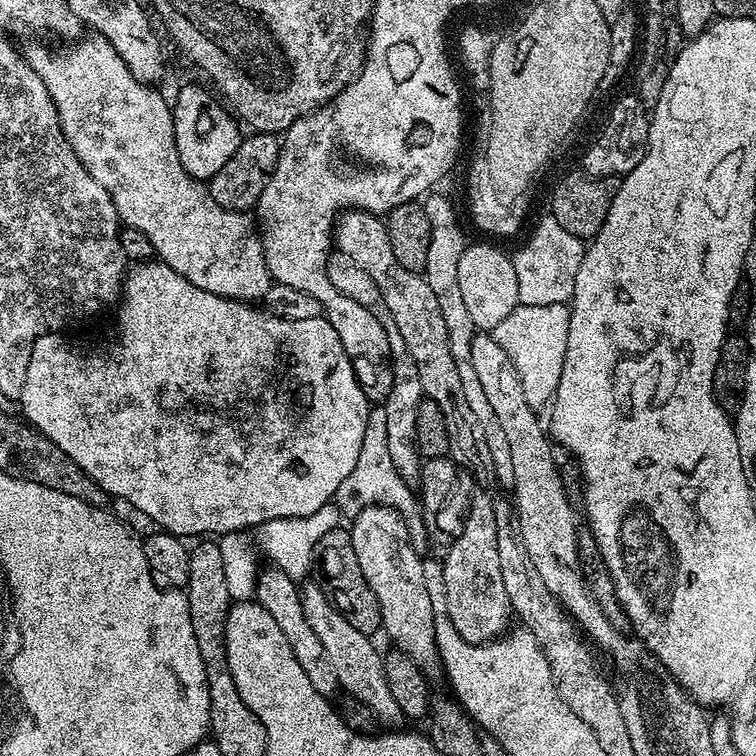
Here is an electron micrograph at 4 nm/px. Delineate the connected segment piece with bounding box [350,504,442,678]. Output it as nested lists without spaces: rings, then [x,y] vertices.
[[[375,504],[356,515],[350,531],[358,566],[362,566],[362,575],[370,582],[374,598],[378,598],[383,635],[388,635],[396,643],[393,645],[406,653],[425,676],[441,675],[440,651],[436,645],[437,616],[426,586],[424,560],[410,542],[407,522],[394,509]]]

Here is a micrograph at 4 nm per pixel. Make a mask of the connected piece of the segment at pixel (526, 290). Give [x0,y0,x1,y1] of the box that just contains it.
[511,214,585,308]

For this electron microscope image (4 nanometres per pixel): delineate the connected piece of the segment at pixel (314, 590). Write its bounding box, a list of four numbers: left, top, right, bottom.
[299,582,405,730]

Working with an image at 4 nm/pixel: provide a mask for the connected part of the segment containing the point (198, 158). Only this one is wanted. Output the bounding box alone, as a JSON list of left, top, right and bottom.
[170,83,242,182]

